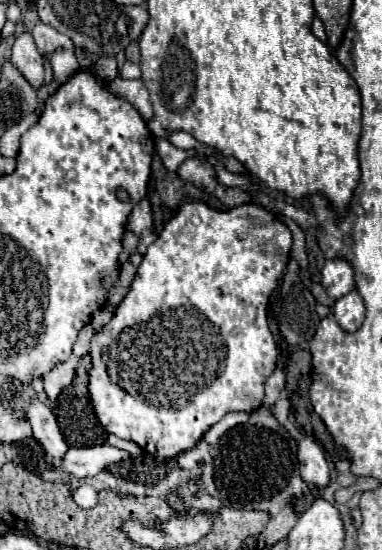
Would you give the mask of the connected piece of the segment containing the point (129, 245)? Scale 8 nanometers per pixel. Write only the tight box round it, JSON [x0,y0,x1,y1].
[119,232,137,264]

